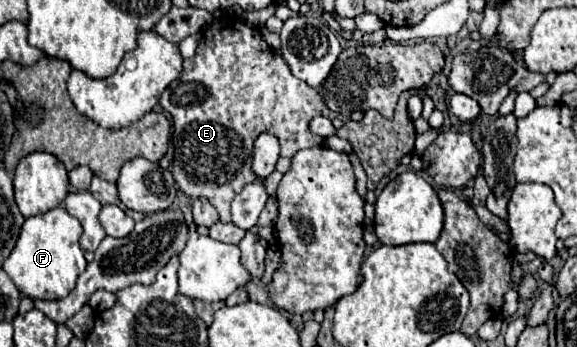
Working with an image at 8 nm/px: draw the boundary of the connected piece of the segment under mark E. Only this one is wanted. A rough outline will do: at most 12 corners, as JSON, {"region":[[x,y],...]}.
{"region":[[241,19],[203,31],[159,99],[171,173],[221,221],[259,135],[293,157],[321,95]]}

